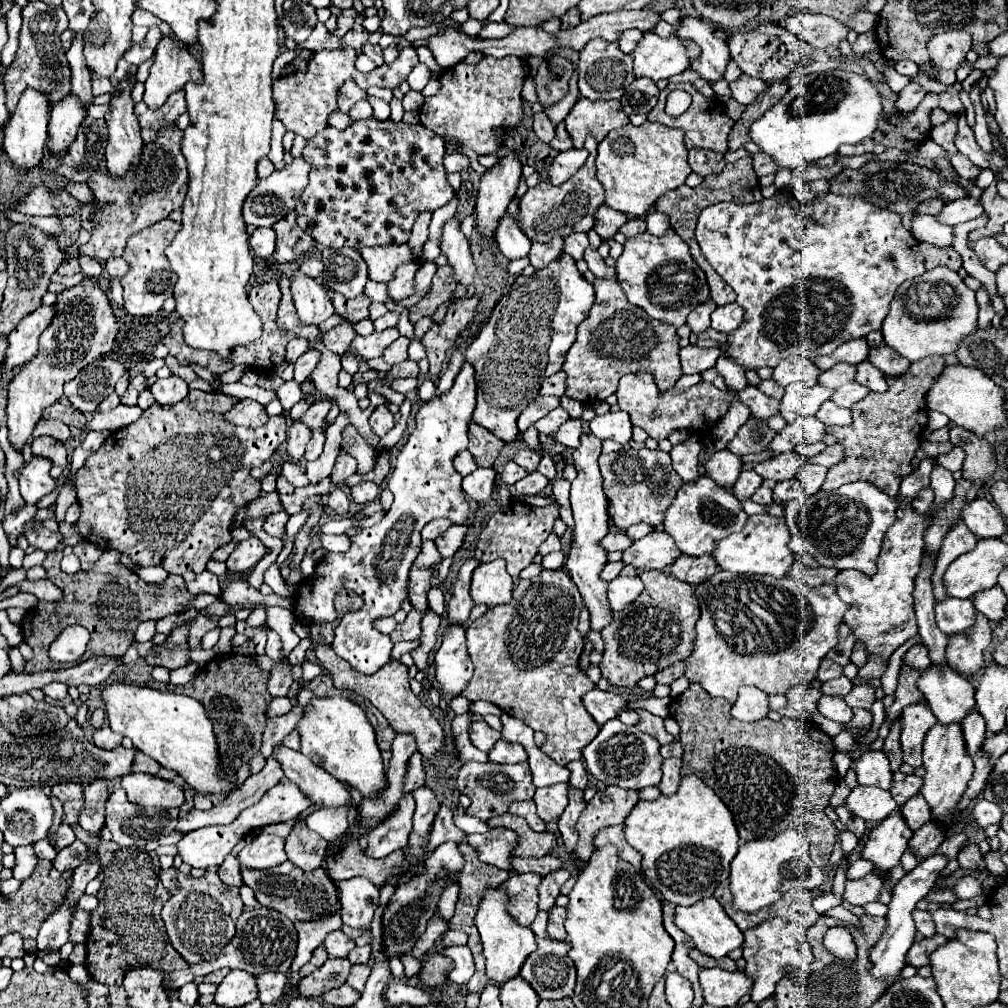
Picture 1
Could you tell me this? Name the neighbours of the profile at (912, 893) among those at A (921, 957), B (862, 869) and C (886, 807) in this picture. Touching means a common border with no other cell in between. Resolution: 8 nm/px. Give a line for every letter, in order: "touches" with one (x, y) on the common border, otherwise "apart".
A: touches (907, 952)
B: apart
C: apart

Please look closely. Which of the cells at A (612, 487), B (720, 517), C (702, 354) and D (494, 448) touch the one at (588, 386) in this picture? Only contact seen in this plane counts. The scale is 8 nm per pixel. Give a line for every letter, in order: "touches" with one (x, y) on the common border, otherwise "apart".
A: apart
B: apart
C: touches (680, 361)
D: apart

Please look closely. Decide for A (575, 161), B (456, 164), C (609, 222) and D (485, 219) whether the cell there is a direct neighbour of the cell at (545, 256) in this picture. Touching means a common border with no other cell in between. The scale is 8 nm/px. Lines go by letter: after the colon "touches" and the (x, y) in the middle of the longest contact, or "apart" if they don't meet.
A: apart
B: apart
C: apart
D: apart

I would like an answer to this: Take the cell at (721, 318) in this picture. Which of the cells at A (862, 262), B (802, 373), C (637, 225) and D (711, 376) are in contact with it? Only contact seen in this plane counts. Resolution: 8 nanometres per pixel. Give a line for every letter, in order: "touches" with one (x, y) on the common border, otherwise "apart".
A: touches (742, 317)
B: apart
C: apart
D: apart

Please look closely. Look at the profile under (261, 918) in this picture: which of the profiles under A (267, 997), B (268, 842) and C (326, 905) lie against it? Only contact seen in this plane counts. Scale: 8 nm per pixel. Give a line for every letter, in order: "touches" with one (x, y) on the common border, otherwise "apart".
A: touches (272, 971)
B: apart
C: touches (277, 911)

